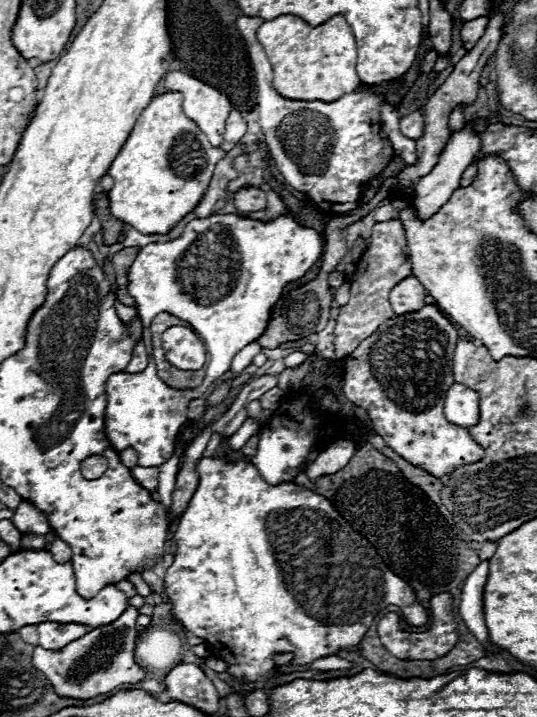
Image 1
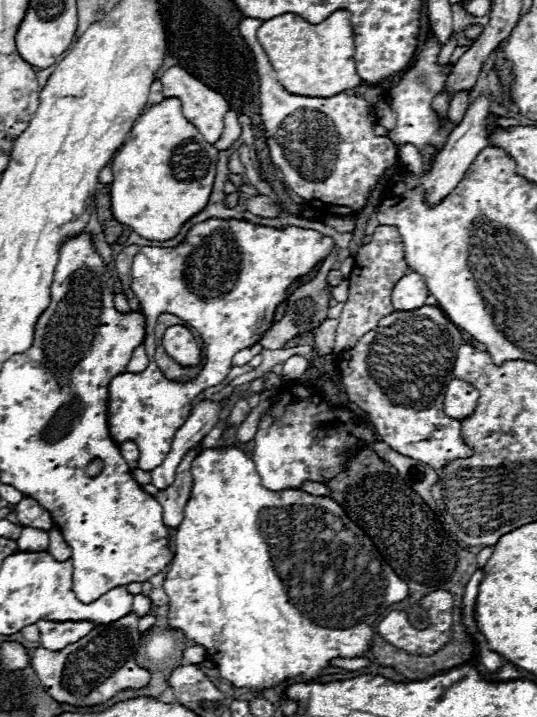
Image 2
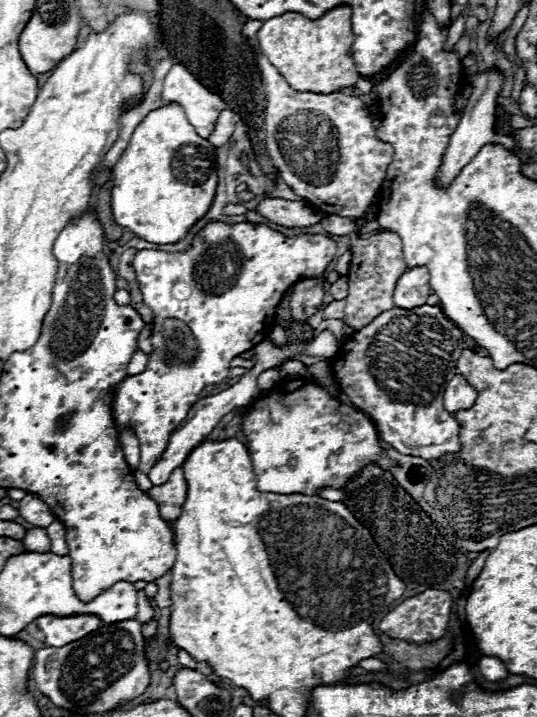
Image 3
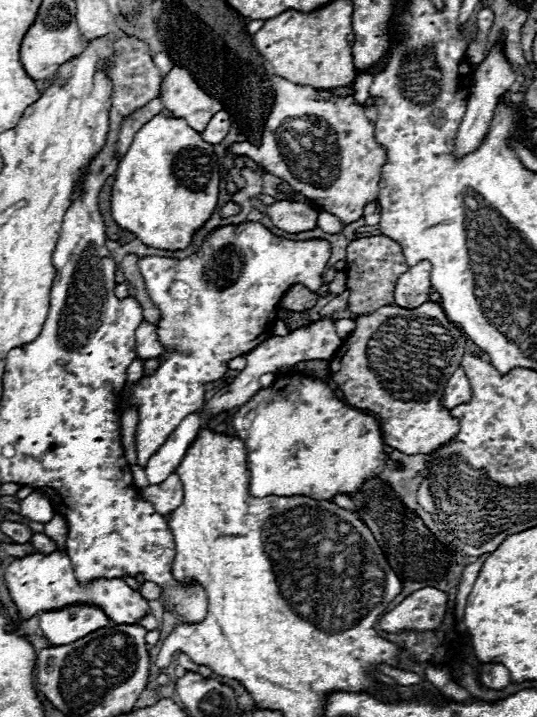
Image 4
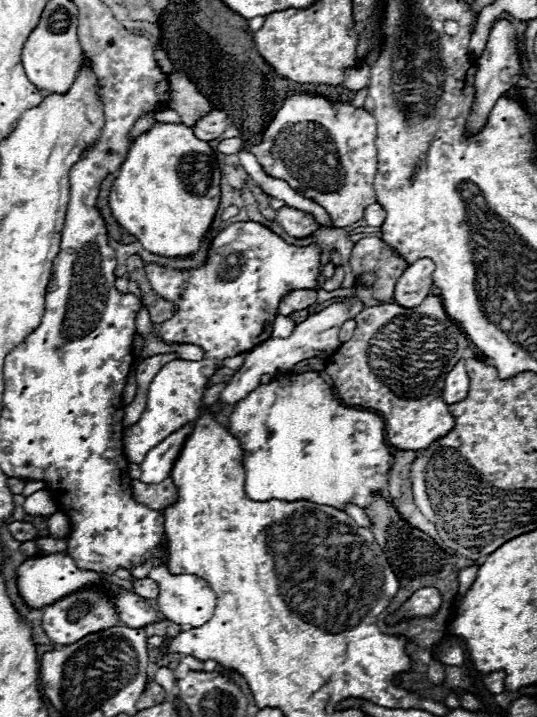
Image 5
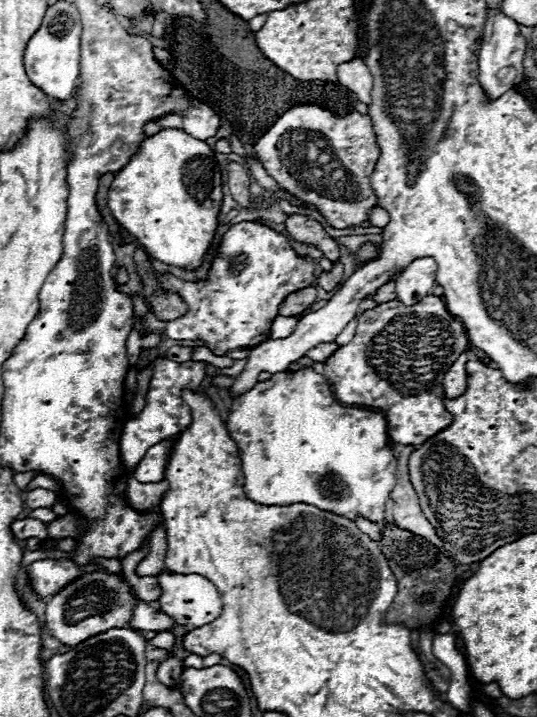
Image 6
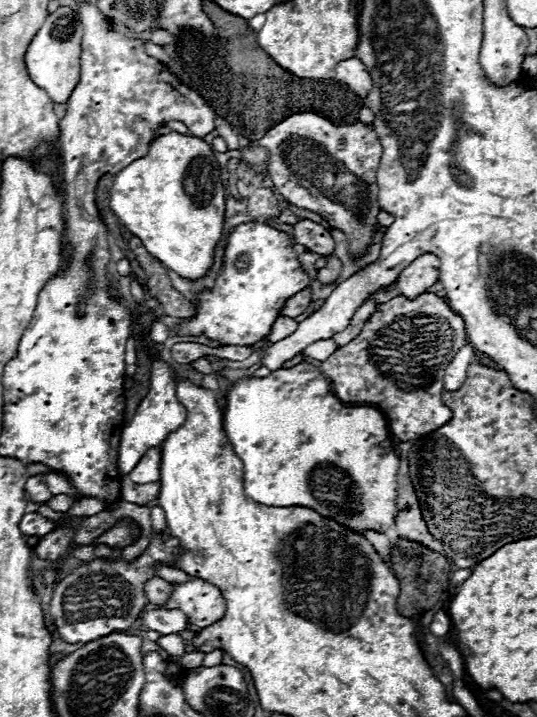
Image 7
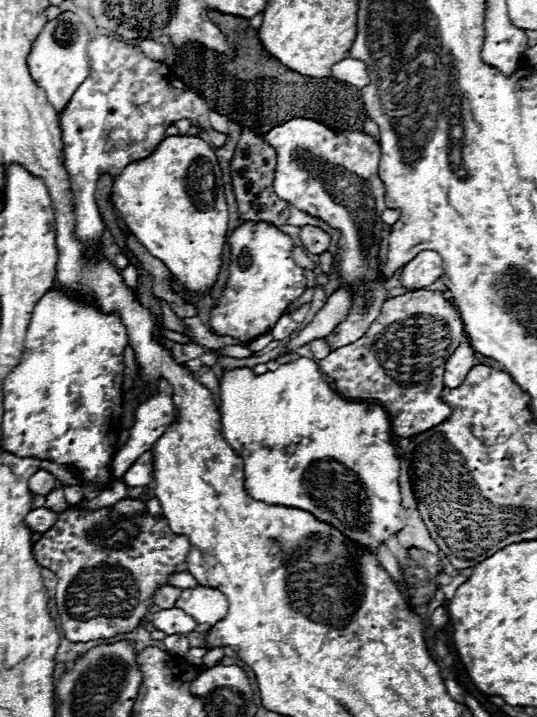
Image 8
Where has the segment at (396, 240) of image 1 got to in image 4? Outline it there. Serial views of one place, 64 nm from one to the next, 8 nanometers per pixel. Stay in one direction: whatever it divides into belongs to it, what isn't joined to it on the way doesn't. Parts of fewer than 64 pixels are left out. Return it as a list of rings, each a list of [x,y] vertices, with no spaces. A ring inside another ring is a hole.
[[[370,236],[370,238],[356,238],[348,246],[346,256],[346,276],[348,276],[348,290],[350,290],[350,310],[360,314],[370,314],[382,306],[394,304],[394,286],[400,274],[408,270],[406,258],[402,256],[400,246],[386,238],[386,236]]]

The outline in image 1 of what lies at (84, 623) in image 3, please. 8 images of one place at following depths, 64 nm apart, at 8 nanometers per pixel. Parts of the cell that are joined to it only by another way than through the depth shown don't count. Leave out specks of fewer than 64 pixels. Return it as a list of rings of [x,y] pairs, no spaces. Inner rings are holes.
[[[40,622],[38,624],[38,634],[40,640],[38,644],[44,646],[46,650],[60,650],[68,642],[74,642],[76,638],[82,638],[88,632],[86,626],[80,624],[60,624],[60,622]]]

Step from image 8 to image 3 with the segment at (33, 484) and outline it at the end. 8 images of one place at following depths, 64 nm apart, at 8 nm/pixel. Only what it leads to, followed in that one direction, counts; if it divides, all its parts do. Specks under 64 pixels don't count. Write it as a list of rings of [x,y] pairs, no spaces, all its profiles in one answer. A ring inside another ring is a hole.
[[[26,494],[26,496],[20,500],[18,512],[20,512],[20,516],[22,516],[26,522],[30,522],[30,524],[34,524],[34,526],[40,526],[40,528],[50,526],[52,520],[54,520],[54,514],[52,514],[50,508],[46,506],[46,502],[42,502],[42,500],[40,500],[38,496],[34,496],[34,494]]]

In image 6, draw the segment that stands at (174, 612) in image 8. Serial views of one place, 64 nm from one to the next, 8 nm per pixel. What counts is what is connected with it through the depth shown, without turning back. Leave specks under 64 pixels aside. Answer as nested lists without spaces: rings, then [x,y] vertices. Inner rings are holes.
[[[138,602],[134,608],[134,616],[130,620],[130,626],[136,630],[154,630],[154,632],[168,632],[176,626],[176,620],[164,614],[162,610],[156,610],[148,606],[146,602]]]

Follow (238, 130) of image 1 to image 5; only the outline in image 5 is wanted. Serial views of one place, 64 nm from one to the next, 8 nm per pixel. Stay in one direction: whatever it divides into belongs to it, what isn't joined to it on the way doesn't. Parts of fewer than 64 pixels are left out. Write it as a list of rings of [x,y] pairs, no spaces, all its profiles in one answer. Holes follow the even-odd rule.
[[[212,110],[192,126],[192,132],[196,134],[196,138],[210,142],[210,140],[220,138],[220,134],[226,130],[226,126],[228,126],[226,114],[222,110]]]

